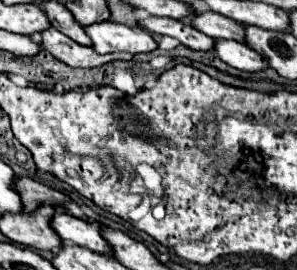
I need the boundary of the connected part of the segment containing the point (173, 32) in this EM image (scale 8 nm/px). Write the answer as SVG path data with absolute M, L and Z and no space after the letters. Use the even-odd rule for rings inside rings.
M148 16L138 22L144 30L154 34L166 34L176 38L180 44L194 48L194 50L212 50L214 40L200 30L194 30L194 26L186 20L174 20L174 18L160 18L160 16Z

